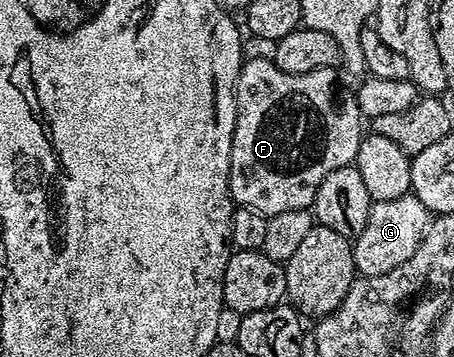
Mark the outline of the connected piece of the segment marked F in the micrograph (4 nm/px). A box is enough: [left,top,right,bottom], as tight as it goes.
[227,56,365,218]

